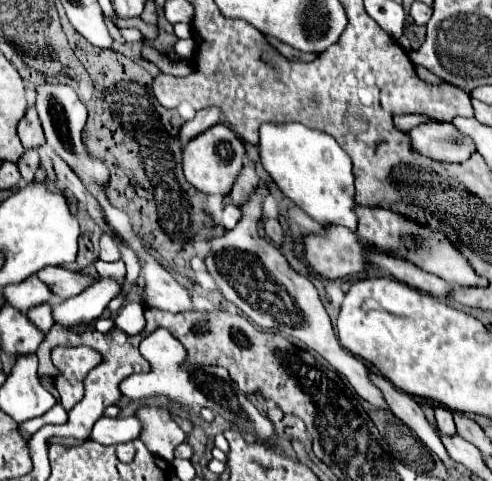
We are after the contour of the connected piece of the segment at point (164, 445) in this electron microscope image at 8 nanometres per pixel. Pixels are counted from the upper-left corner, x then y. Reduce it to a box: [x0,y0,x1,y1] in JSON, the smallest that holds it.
[138,408,186,462]

